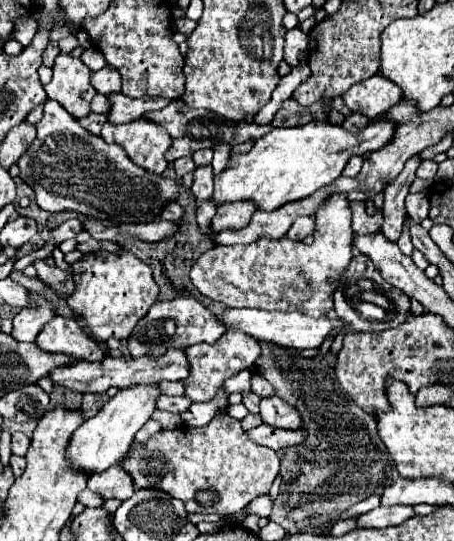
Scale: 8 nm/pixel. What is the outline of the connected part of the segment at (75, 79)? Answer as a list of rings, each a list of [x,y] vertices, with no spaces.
[[[60,53],[52,69],[54,77],[44,85],[46,95],[66,107],[66,111],[76,119],[88,115],[90,101],[96,95],[94,87],[90,87],[92,71],[82,63],[82,59],[72,57],[70,53]]]

